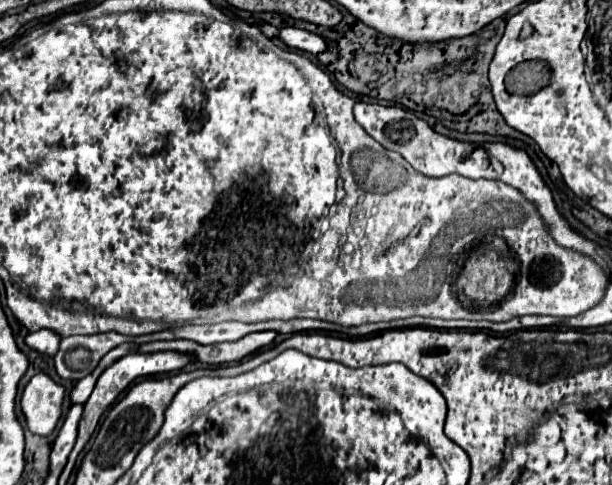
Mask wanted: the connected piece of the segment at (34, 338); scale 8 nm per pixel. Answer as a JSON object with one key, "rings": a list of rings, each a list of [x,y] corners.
{"rings":[[[42,329],[42,331],[36,331],[36,333],[28,333],[26,339],[24,339],[24,343],[26,343],[30,349],[34,349],[34,351],[52,357],[52,355],[58,351],[60,337],[54,337],[54,331]]]}

